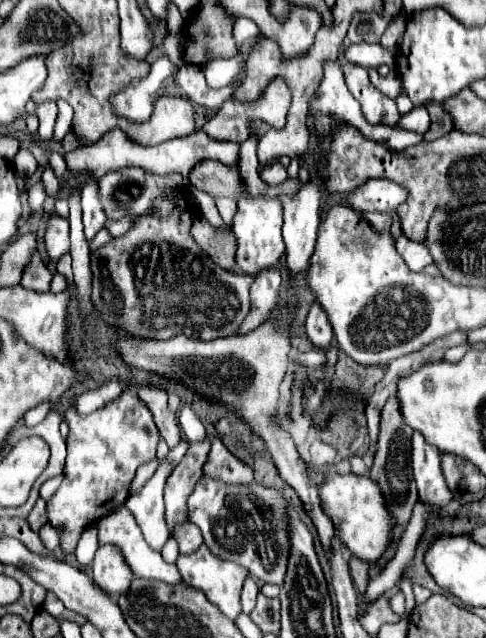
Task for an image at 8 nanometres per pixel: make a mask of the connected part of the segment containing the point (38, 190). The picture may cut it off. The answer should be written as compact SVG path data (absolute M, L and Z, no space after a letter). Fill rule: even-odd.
M38 181L36 185L30 187L30 207L32 207L32 211L38 211L44 199L46 199L46 189L44 189L44 183Z

